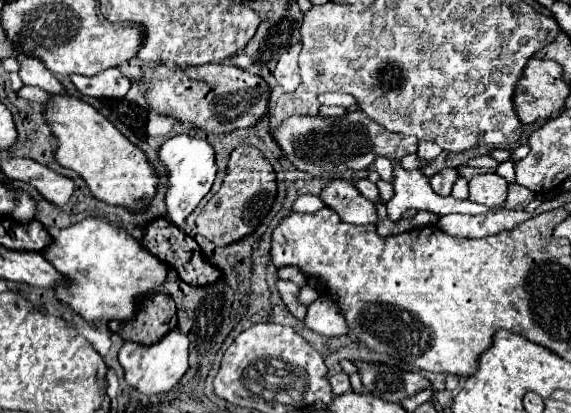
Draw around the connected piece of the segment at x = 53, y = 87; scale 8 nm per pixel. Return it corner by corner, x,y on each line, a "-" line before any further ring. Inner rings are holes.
17,54
17,62
19,62
19,76
21,76
23,84
39,86
49,94
63,92
61,82
53,76
53,72
49,72
49,68
43,64
43,60
35,60
35,56

